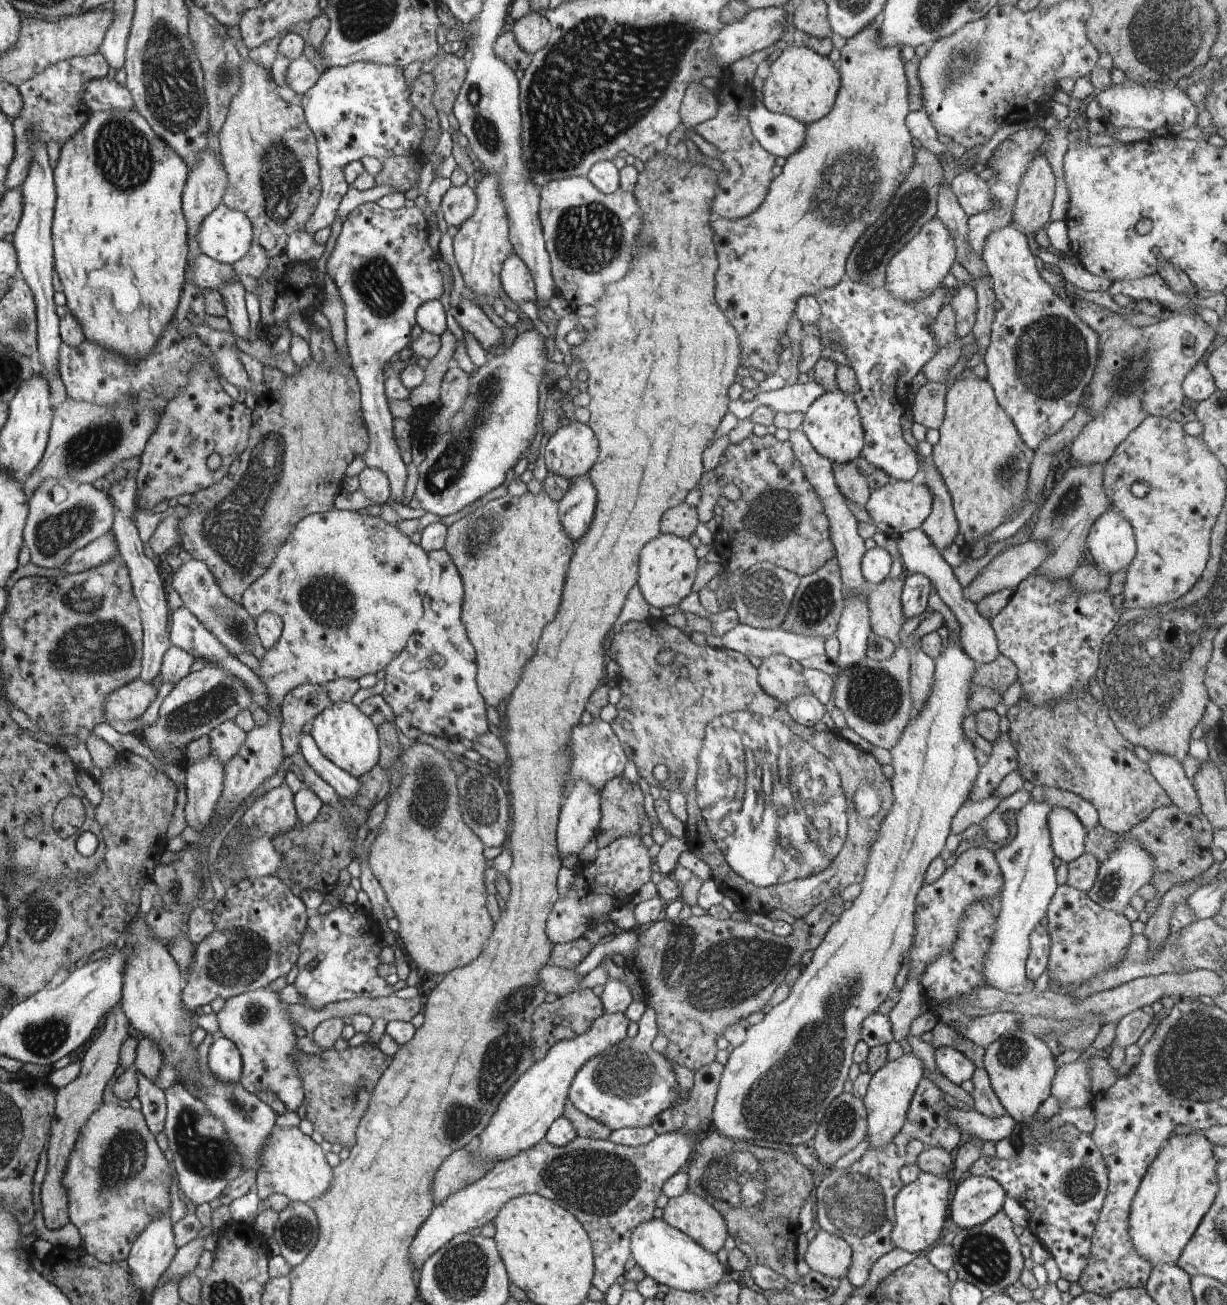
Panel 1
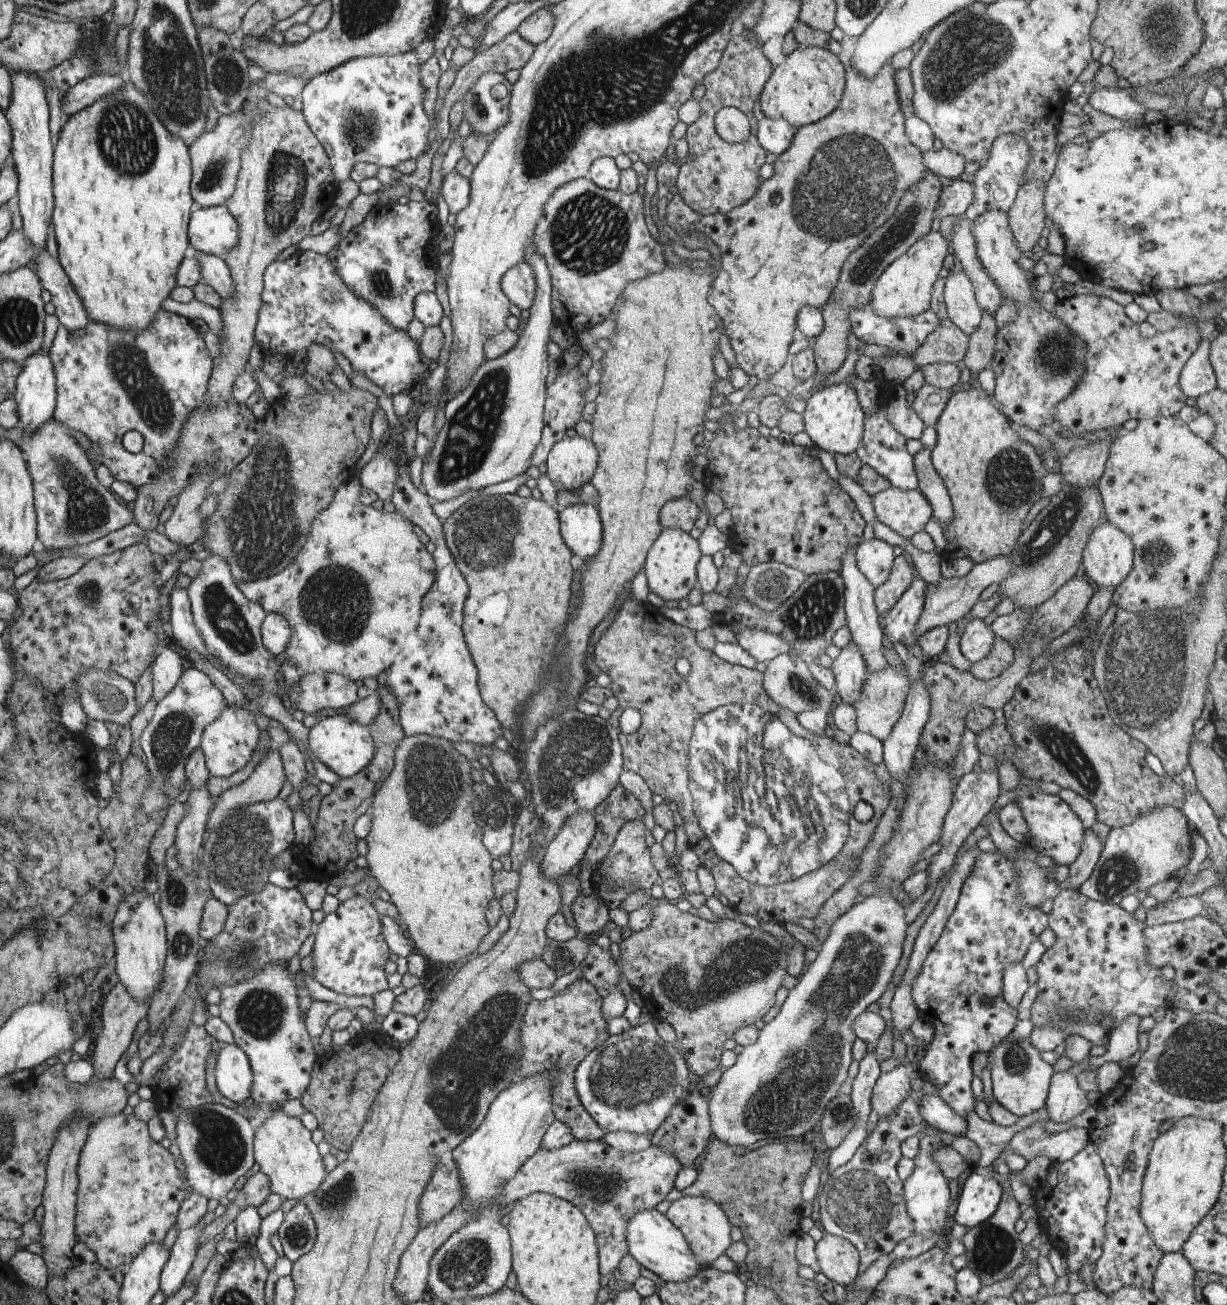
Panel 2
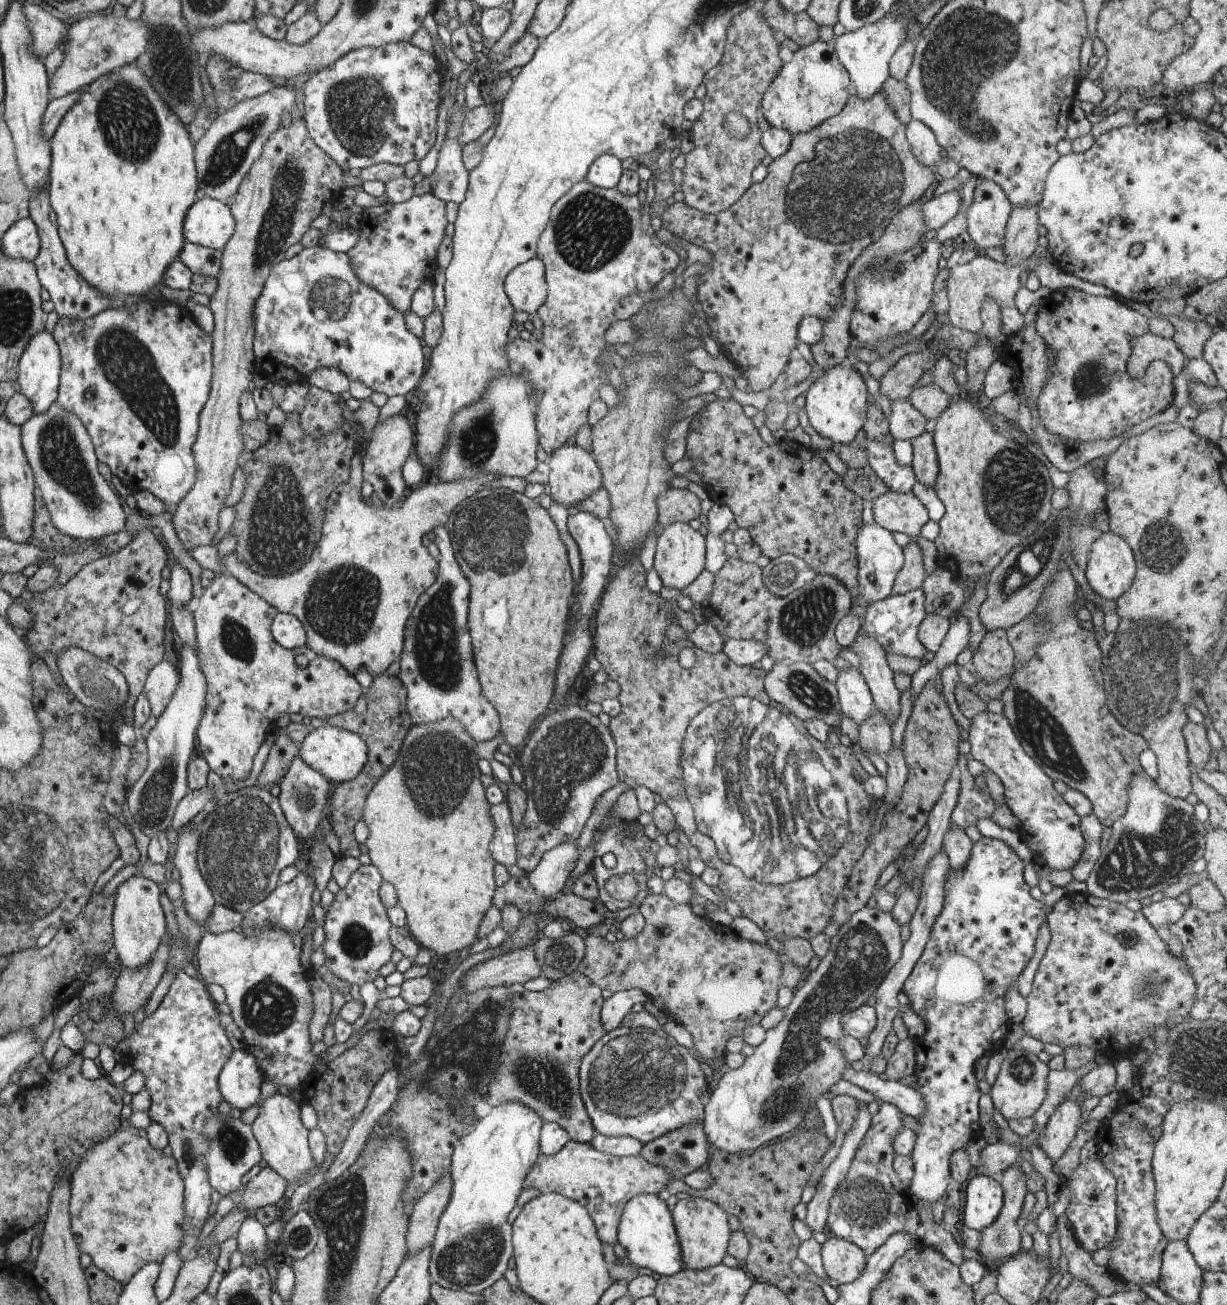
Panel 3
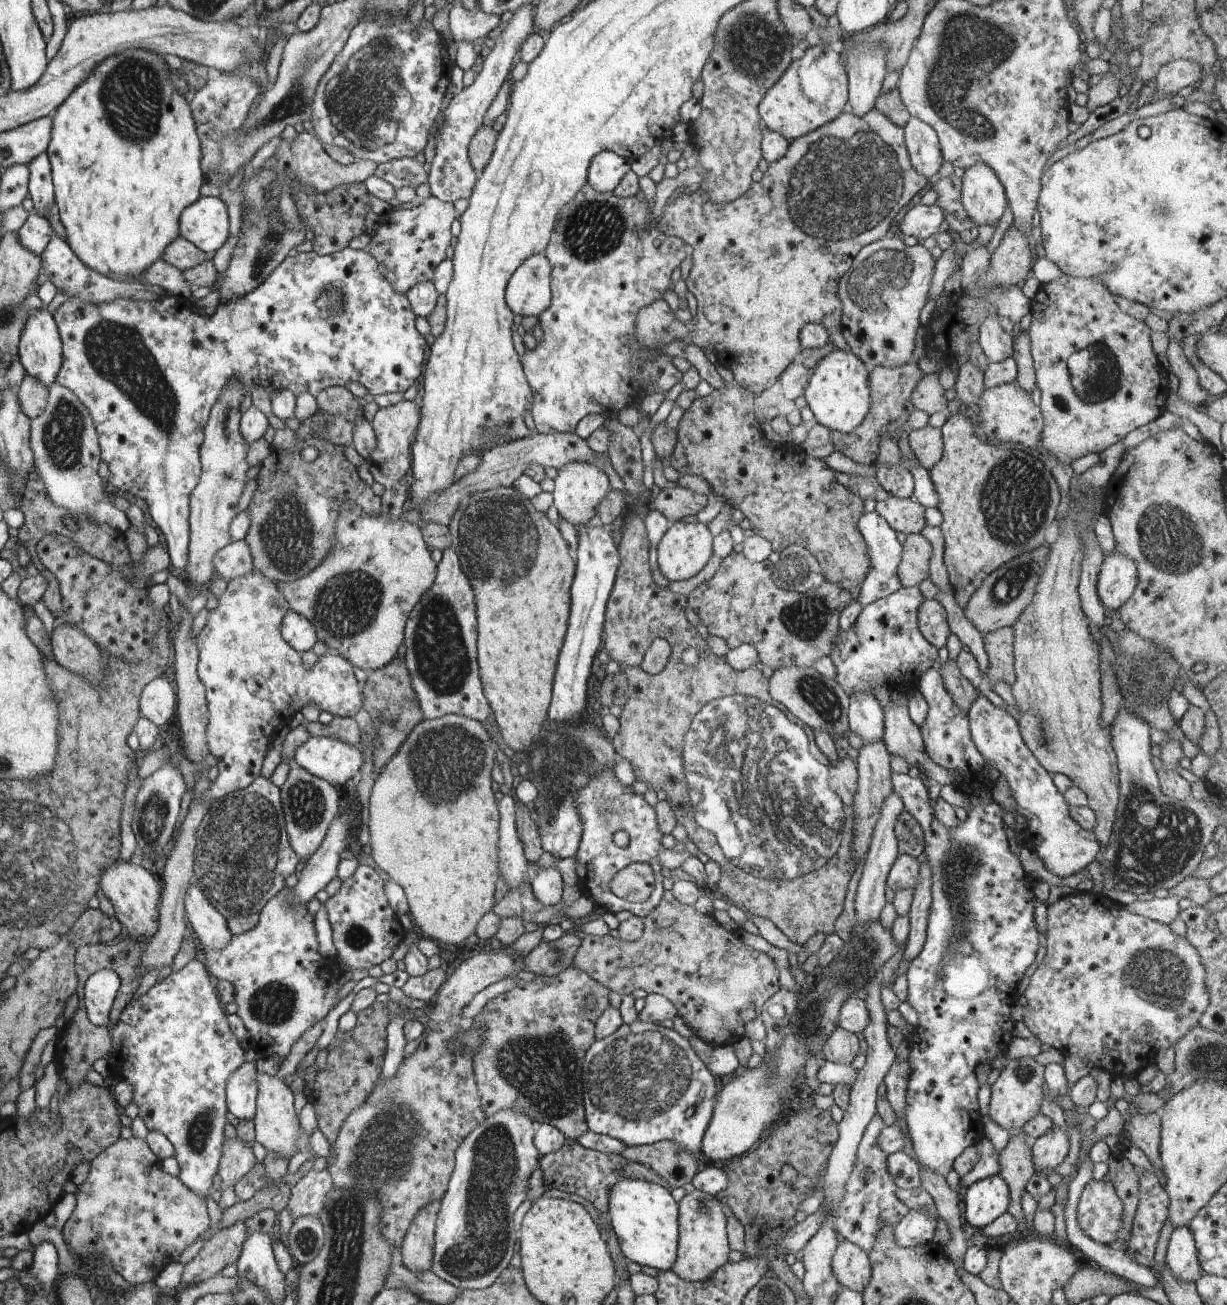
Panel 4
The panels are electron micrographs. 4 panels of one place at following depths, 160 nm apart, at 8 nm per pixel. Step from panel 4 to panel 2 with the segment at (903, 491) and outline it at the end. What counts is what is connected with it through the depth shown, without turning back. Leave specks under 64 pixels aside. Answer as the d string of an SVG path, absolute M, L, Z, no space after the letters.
M883 406L872 415L865 415L863 424L863 437L861 445L857 448L856 454L864 465L871 466L880 476L887 478L892 487L902 490L916 490L919 488L919 480L916 474L913 456L906 450L907 438L904 438L888 422Z

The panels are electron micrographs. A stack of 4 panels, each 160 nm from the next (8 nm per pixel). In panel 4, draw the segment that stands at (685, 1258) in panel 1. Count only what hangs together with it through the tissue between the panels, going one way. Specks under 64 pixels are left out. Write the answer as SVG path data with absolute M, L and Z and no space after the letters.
M620 1179L612 1188L608 1199L610 1222L616 1233L621 1251L629 1262L636 1262L640 1266L651 1266L656 1270L670 1271L677 1257L679 1241L679 1204L672 1197L671 1189L640 1179Z

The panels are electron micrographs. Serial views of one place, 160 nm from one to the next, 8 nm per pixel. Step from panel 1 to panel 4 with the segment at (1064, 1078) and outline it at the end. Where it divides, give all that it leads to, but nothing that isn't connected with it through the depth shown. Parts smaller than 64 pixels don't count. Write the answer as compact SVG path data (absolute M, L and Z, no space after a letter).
M1058 1125L1045 1135L1038 1137L1031 1148L1035 1168L1044 1171L1054 1170L1056 1166L1060 1166L1068 1154L1068 1140Z

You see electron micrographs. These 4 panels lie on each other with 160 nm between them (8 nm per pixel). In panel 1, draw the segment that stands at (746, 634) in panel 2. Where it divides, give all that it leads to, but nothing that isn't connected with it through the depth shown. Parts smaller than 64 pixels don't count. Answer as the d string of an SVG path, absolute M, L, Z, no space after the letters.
M739 623L721 637L724 647L748 658L765 659L770 655L783 654L799 661L825 652L824 637L797 635L782 628L760 630Z

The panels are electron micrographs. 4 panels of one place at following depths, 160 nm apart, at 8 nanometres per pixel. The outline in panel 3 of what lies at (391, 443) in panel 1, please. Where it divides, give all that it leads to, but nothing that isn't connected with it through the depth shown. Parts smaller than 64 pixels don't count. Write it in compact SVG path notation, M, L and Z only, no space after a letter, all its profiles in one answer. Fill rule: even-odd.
M433 192L422 196L413 196L408 201L394 204L392 210L376 218L364 217L357 226L360 231L358 242L347 253L359 279L370 286L376 287L395 307L406 314L411 310L411 298L426 282L432 282L432 274L436 270L436 250L444 238L446 230L446 210L443 199ZM445 527L433 529L440 551L439 577L426 592L420 596L412 611L406 628L406 644L400 660L401 669L398 678L405 684L407 690L407 711L414 725L428 724L454 717L461 722L475 741L494 740L500 730L498 711L488 700L481 689L477 666L473 657L473 646L470 633L470 584L466 580L462 567L455 557L455 549Z

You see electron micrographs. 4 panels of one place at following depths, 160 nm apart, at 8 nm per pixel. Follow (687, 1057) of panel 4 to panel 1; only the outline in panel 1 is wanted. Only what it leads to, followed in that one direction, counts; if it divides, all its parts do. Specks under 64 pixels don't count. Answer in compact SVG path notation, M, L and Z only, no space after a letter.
M647 1007L638 1023L638 1033L634 1037L626 1037L625 1042L588 1061L579 1070L571 1085L571 1103L590 1118L604 1123L611 1131L626 1127L650 1127L655 1116L670 1110L674 1104L681 1100L681 1086L677 1081L676 1073L672 1071L672 1063L663 1053L652 1048L652 1042L658 1034L655 1010L652 1007Z

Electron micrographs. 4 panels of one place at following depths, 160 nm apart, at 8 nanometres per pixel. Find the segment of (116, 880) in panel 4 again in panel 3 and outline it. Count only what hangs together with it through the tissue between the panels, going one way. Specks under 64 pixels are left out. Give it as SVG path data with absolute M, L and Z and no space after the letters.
M134 875L116 889L115 943L120 962L126 969L139 969L154 957L166 932L166 920L160 906L160 890L144 875Z

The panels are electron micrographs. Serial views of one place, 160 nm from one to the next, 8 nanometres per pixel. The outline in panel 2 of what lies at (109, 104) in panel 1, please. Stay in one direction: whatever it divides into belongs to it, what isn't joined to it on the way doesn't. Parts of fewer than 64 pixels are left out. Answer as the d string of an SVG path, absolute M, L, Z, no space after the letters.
M94 72L75 84L63 96L61 109L65 118L79 113L82 109L94 105L102 97L112 96L117 90L126 85L120 75L108 75Z

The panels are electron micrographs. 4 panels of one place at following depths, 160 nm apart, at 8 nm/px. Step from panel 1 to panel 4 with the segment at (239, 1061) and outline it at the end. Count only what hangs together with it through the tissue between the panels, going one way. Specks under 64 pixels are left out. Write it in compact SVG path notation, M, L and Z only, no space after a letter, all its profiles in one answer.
M245 1061L231 1074L228 1081L228 1110L238 1120L253 1120L254 1118L258 1092L256 1077L261 1065L254 1061Z

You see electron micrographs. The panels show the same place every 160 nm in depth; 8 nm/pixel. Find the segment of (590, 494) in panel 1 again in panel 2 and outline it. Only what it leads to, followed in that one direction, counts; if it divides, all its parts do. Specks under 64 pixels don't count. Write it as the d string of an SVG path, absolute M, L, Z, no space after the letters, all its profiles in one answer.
M575 504L566 507L560 513L560 530L563 531L564 542L567 543L580 562L594 558L602 546L602 526L599 508L586 504Z

